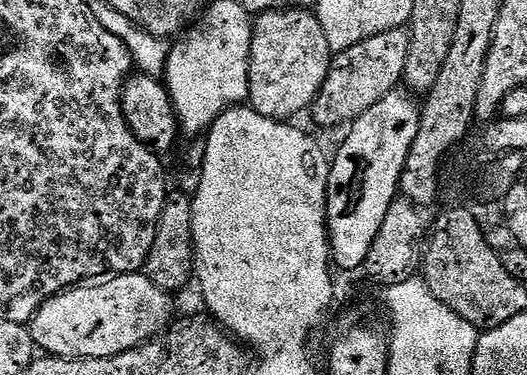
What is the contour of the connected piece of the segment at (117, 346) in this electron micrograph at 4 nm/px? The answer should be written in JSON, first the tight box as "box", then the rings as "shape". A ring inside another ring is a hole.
{"box":[28,273,168,359],"shape":[[[144,273],[115,275],[93,285],[75,285],[53,295],[34,314],[28,326],[35,348],[60,359],[107,359],[150,342],[167,330],[168,323],[154,319],[150,303],[164,293]],[[122,295],[130,302],[130,311],[122,304]]]}

